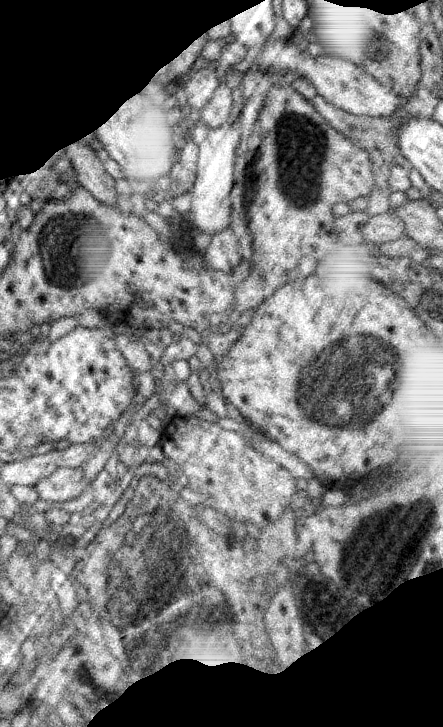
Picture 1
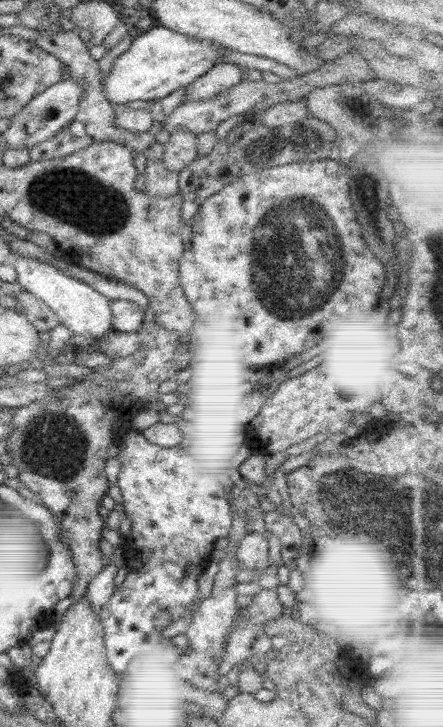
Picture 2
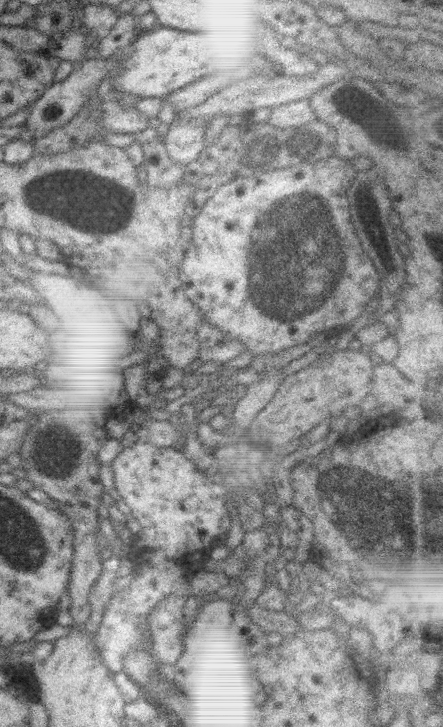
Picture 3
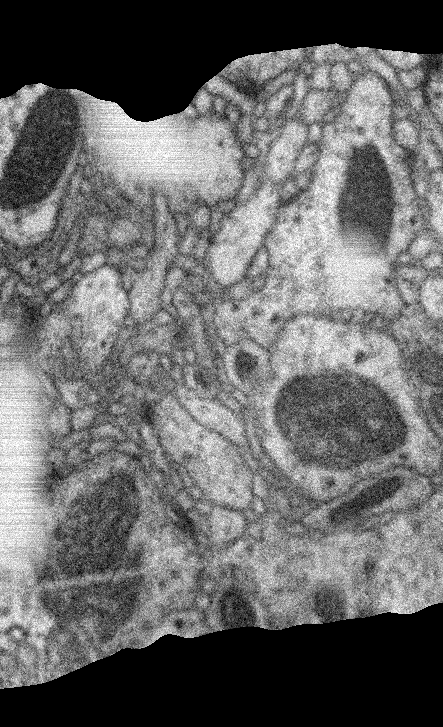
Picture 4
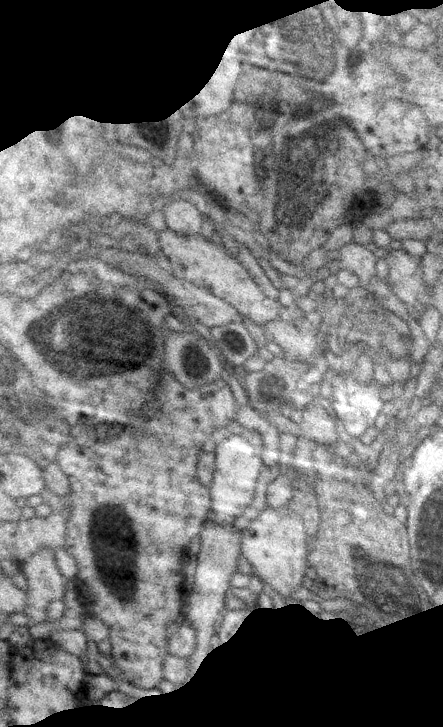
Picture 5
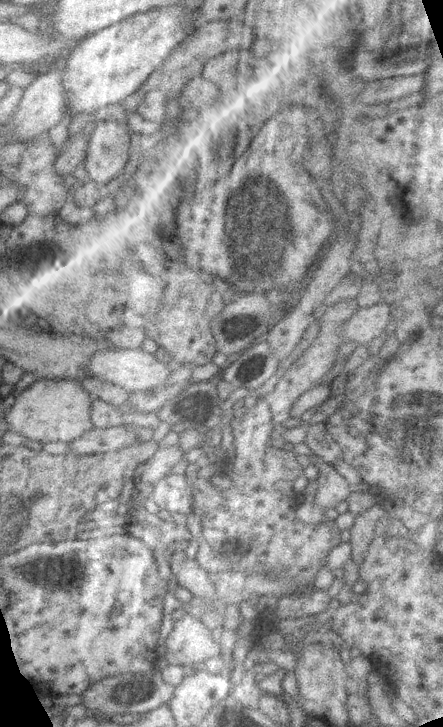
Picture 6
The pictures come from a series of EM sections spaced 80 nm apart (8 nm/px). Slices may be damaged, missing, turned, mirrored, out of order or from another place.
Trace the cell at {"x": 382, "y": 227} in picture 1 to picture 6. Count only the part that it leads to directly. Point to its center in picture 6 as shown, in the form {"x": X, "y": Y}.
{"x": 106, "y": 155}

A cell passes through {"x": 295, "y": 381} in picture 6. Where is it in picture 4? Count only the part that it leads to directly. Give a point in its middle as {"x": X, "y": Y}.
{"x": 212, "y": 462}

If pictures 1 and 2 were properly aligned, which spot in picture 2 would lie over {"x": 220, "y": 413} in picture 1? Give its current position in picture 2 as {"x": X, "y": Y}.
{"x": 265, "y": 388}

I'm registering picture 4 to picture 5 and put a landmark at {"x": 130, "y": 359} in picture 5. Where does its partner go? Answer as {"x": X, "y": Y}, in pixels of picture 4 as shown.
{"x": 309, "y": 388}

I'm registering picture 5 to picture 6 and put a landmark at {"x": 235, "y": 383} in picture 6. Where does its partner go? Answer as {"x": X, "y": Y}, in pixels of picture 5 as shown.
{"x": 246, "y": 357}

